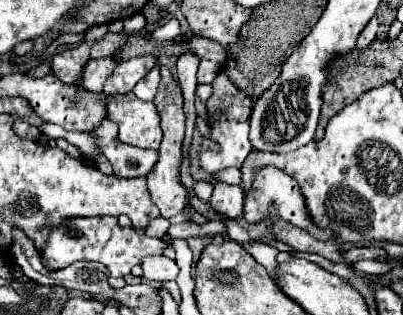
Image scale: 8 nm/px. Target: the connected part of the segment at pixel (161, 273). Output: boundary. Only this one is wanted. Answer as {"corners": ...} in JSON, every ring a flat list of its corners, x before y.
{"corners":[[146,256,146,260,142,260,142,278,144,276,148,282,174,280,178,276,178,266,166,256]]}

